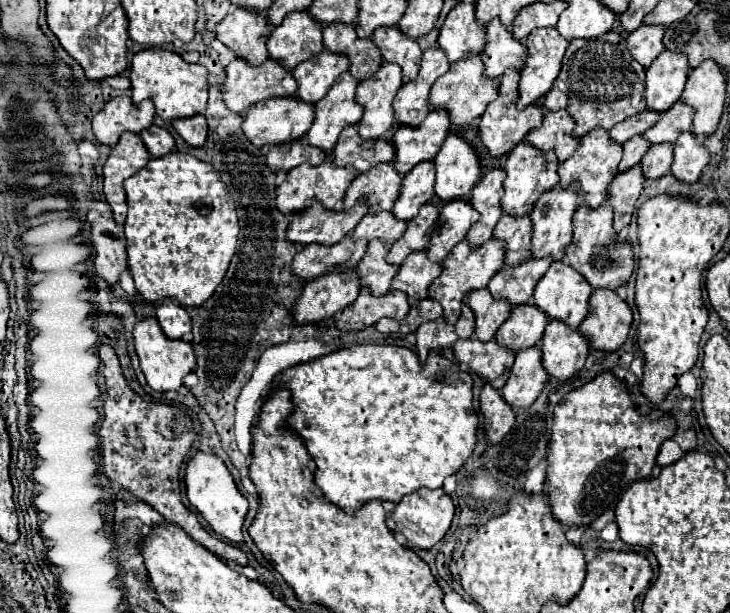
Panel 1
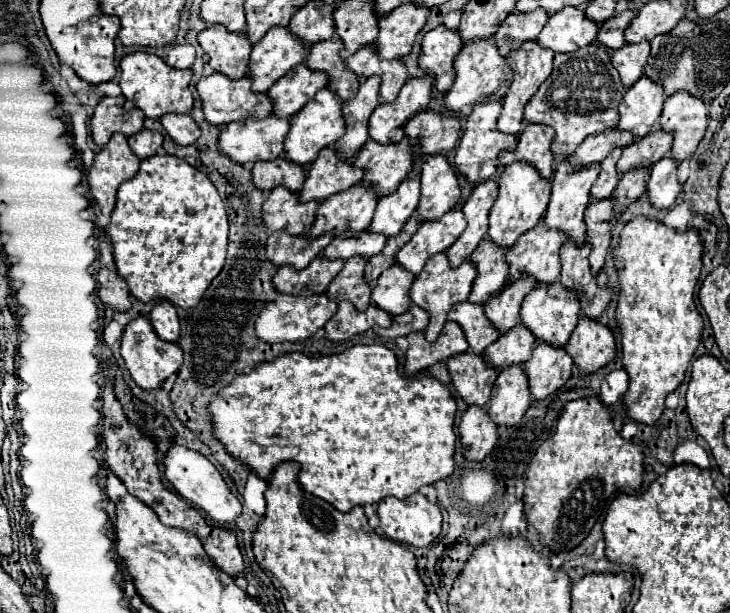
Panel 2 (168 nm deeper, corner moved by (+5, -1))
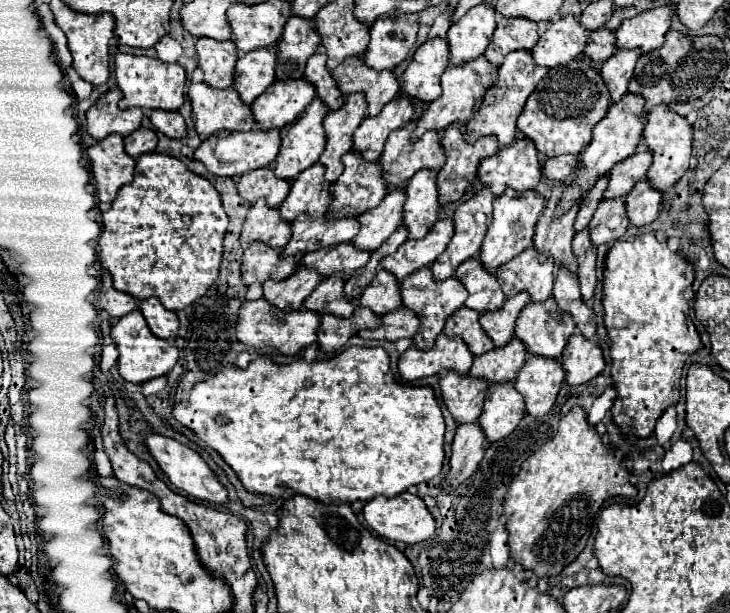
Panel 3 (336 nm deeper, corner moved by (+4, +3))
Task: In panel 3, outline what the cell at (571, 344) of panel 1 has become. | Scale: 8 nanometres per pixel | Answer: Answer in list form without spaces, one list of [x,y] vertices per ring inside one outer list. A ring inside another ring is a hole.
[[[527,355],[527,361],[515,379],[515,389],[523,395],[527,413],[543,417],[551,411],[563,381],[565,369],[559,359]]]

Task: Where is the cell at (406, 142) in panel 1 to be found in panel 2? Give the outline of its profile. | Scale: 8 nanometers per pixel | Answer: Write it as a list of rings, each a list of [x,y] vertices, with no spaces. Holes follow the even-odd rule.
[[[368,139],[354,159],[354,167],[364,171],[362,183],[372,183],[372,187],[376,187],[376,195],[380,197],[396,191],[414,163],[414,157],[408,149],[408,139],[402,139],[394,145],[380,145]]]

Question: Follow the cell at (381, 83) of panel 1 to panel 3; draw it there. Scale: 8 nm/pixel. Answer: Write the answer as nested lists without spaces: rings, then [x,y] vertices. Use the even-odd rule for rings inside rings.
[[[351,93],[347,103],[341,109],[331,111],[325,117],[325,133],[327,133],[327,147],[321,155],[321,163],[327,167],[325,179],[331,183],[343,173],[341,157],[353,149],[353,133],[367,117],[367,101],[361,93]]]

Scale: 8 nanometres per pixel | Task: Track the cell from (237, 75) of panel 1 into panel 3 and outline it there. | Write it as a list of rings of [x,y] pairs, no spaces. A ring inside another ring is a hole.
[[[191,83],[187,95],[193,103],[195,129],[201,137],[217,131],[251,131],[255,129],[253,111],[241,103],[239,93],[229,89],[215,89],[207,83]]]

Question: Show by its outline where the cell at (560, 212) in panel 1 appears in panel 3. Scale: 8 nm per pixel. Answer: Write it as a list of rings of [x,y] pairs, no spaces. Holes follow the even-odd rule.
[[[527,247],[517,257],[495,269],[499,283],[507,283],[503,293],[513,297],[519,291],[529,291],[531,301],[545,301],[553,291],[553,259],[539,261],[535,247]]]

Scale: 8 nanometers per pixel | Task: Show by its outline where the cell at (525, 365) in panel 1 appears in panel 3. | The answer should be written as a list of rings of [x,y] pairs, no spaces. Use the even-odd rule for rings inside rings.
[[[513,381],[493,383],[489,387],[491,393],[485,397],[485,407],[479,417],[479,425],[483,427],[487,439],[499,441],[507,437],[525,415],[525,401],[515,391]]]

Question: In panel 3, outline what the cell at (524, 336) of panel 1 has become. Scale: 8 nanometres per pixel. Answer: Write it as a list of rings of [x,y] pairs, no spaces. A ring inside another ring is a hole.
[[[513,337],[507,345],[495,347],[491,351],[475,357],[469,373],[473,377],[485,377],[491,383],[513,381],[525,363],[525,355],[527,355],[525,343],[521,343],[521,339],[517,339],[517,337]]]

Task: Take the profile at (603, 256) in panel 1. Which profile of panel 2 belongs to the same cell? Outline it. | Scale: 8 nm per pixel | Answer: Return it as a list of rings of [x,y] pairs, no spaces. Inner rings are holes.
[[[566,239],[560,249],[560,261],[562,261],[560,283],[568,291],[576,293],[584,317],[598,319],[602,311],[608,307],[612,291],[608,287],[598,287],[596,277],[592,277],[590,273],[588,255],[590,255],[588,243],[576,247]]]

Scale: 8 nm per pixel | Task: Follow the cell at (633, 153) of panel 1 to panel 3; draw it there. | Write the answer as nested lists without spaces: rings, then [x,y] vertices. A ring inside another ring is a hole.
[[[603,175],[601,179],[597,179],[595,187],[587,193],[587,197],[585,197],[585,201],[583,201],[583,205],[581,205],[579,213],[577,213],[575,231],[581,231],[581,229],[585,229],[585,227],[589,225],[595,209],[597,209],[599,203],[601,203],[601,197],[603,197],[603,193],[605,193],[605,189],[607,189],[607,183],[609,183],[609,175]]]

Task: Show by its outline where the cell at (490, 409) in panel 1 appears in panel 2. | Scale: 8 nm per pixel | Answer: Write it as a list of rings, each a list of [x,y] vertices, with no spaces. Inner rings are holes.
[[[468,407],[460,419],[460,443],[468,461],[482,461],[494,447],[498,433],[496,423],[482,407]]]

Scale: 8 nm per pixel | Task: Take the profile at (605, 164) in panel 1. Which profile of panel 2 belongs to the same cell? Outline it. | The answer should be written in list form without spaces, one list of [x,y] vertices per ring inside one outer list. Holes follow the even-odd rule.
[[[560,161],[556,165],[554,177],[552,177],[552,197],[550,197],[550,205],[546,209],[544,221],[550,229],[558,229],[560,233],[564,233],[568,239],[572,239],[572,243],[584,245],[586,241],[586,227],[584,227],[584,211],[588,207],[590,201],[590,187],[596,181],[600,171],[600,165],[590,165],[590,167],[580,167],[574,169],[570,163]]]

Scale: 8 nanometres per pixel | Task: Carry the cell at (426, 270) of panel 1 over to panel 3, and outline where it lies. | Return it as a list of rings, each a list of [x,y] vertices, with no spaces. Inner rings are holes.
[[[381,269],[375,279],[367,285],[367,289],[363,291],[359,303],[371,311],[375,311],[377,315],[385,315],[389,311],[395,311],[403,305],[401,299],[401,283],[399,279],[387,271]]]

